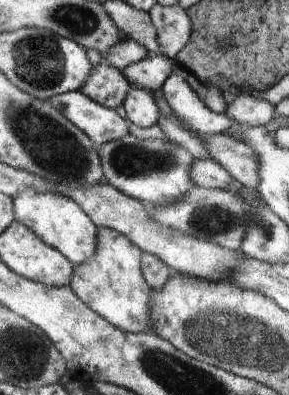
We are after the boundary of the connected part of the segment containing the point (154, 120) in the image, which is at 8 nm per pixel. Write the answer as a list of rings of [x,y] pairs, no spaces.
[[[132,89],[124,109],[127,119],[137,127],[149,129],[160,125],[161,109],[158,108],[155,95],[150,91]]]

